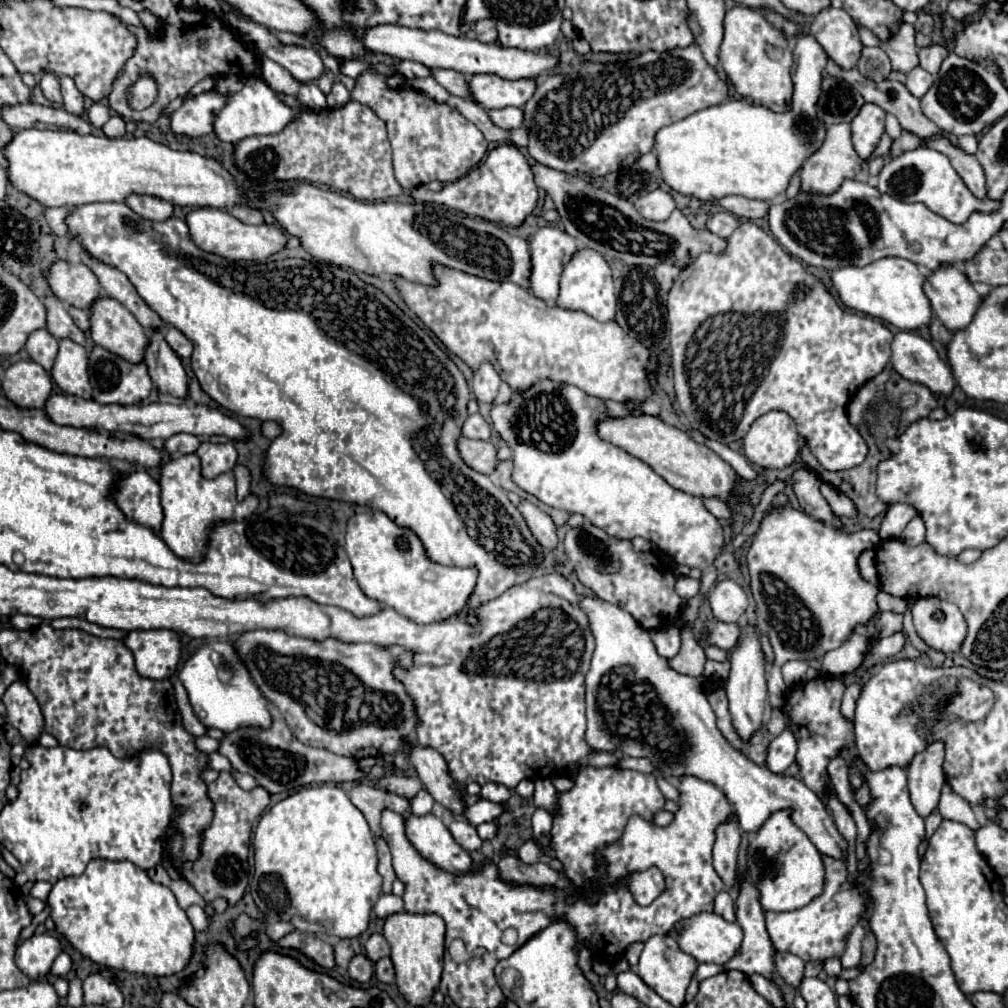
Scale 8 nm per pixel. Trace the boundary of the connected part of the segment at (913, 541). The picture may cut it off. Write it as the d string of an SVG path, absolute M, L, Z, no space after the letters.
M915 516L915 518L905 526L905 530L903 530L903 534L901 534L901 540L903 540L905 544L909 544L909 546L917 546L917 544L925 542L925 524L923 524L923 520L921 520L919 516Z

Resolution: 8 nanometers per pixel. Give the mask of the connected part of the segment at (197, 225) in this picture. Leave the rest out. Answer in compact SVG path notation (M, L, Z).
M197 208L185 216L185 222L189 226L191 240L203 252L213 252L227 260L265 260L285 246L285 234L277 226L269 226L269 224L249 226L233 218L227 210Z

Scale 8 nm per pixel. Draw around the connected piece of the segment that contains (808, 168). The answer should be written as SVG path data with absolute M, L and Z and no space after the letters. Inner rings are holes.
M833 124L827 130L827 138L823 146L803 164L801 168L801 192L817 192L817 194L833 194L847 178L855 178L863 170L863 160L857 156L851 144L851 126L849 124Z

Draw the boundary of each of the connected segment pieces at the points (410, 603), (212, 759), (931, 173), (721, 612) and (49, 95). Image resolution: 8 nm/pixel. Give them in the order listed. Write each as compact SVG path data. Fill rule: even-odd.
M383 512L355 514L349 518L345 550L365 596L397 610L401 616L417 624L433 624L459 614L477 582L475 568L431 564L425 556L421 540L411 530L399 528Z
M213 752L209 754L209 766L207 768L215 768L215 770L225 770L225 772L231 772L233 766L229 764L229 760L225 760L225 756L221 756L219 752Z
M917 148L917 150L905 152L905 154L893 158L891 162L887 162L879 174L877 188L901 202L921 202L931 212L943 216L945 220L949 220L953 224L963 224L971 212L992 212L1001 205L1000 201L989 198L977 200L969 192L969 188L965 186L961 176L955 172L949 158L931 148Z
M733 580L717 582L707 600L713 612L713 622L737 622L747 610L747 594Z
M45 74L41 78L41 90L45 94L47 100L55 102L55 104L61 104L63 98L61 98L61 86L59 86L59 78L53 76L53 74Z

